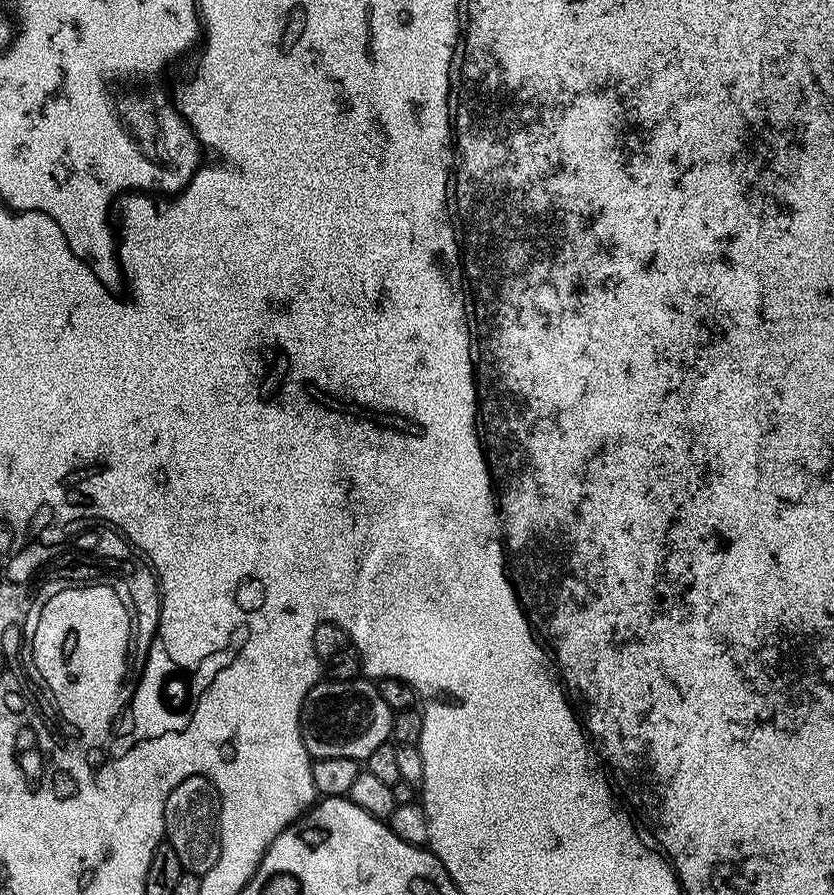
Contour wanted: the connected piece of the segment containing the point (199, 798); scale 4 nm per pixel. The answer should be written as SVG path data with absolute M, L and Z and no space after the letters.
M191 776L174 786L164 807L164 835L166 842L174 846L178 862L182 862L185 872L192 872L202 878L210 870L214 870L214 862L218 862L220 857L220 795L205 776Z

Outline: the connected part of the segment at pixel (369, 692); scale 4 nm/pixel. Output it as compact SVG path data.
M321 679L320 683L308 691L308 697L300 711L300 737L304 749L313 760L322 758L354 758L361 762L367 761L378 746L389 743L392 734L392 717L394 711L386 704L379 693L377 685L371 679L360 680L328 680Z

